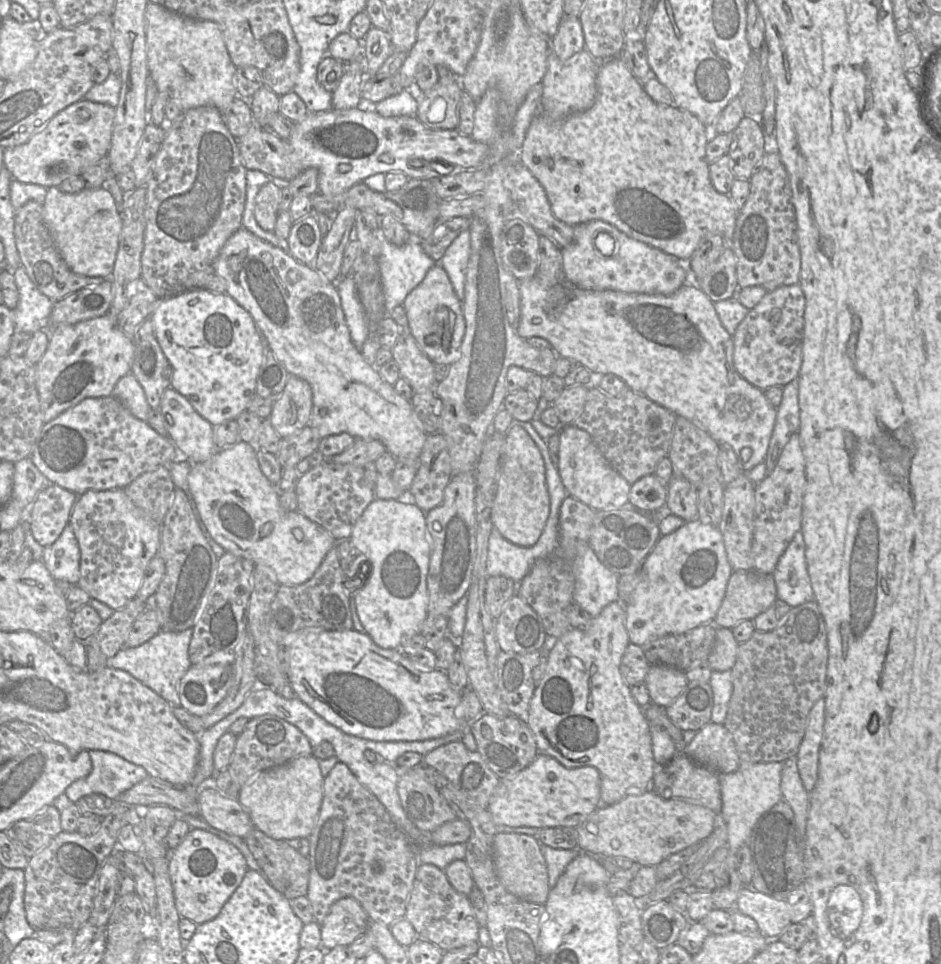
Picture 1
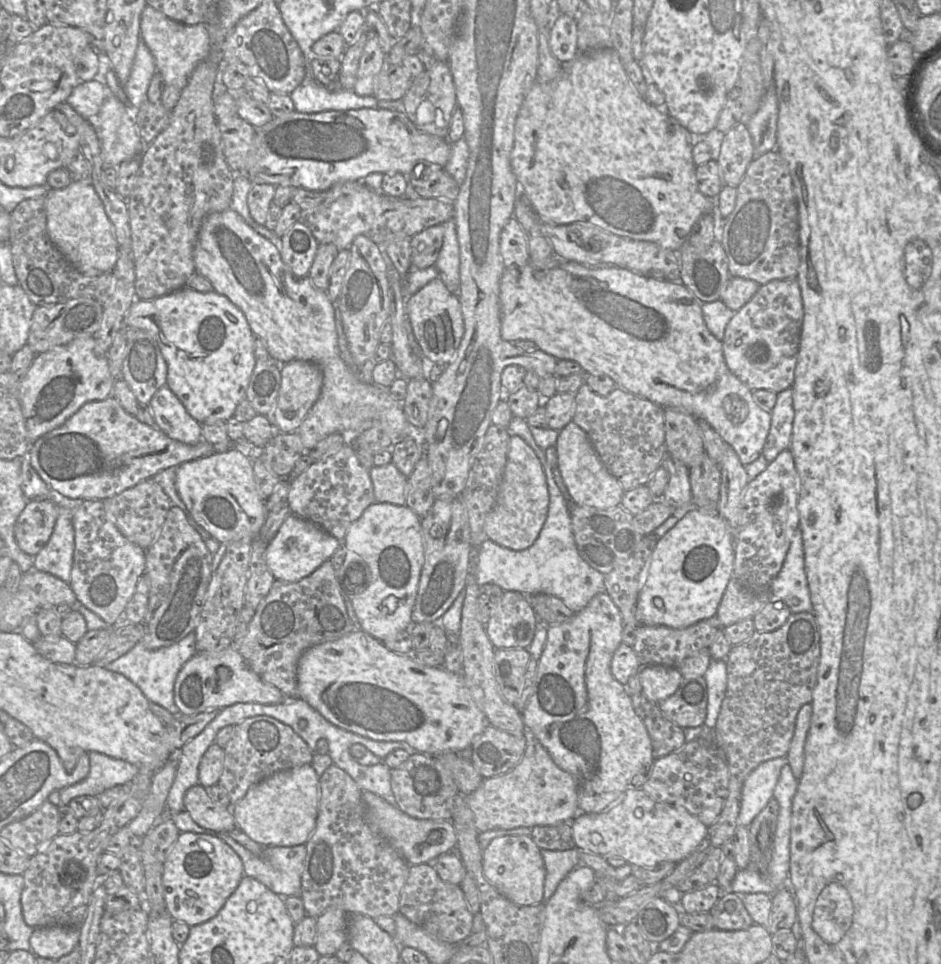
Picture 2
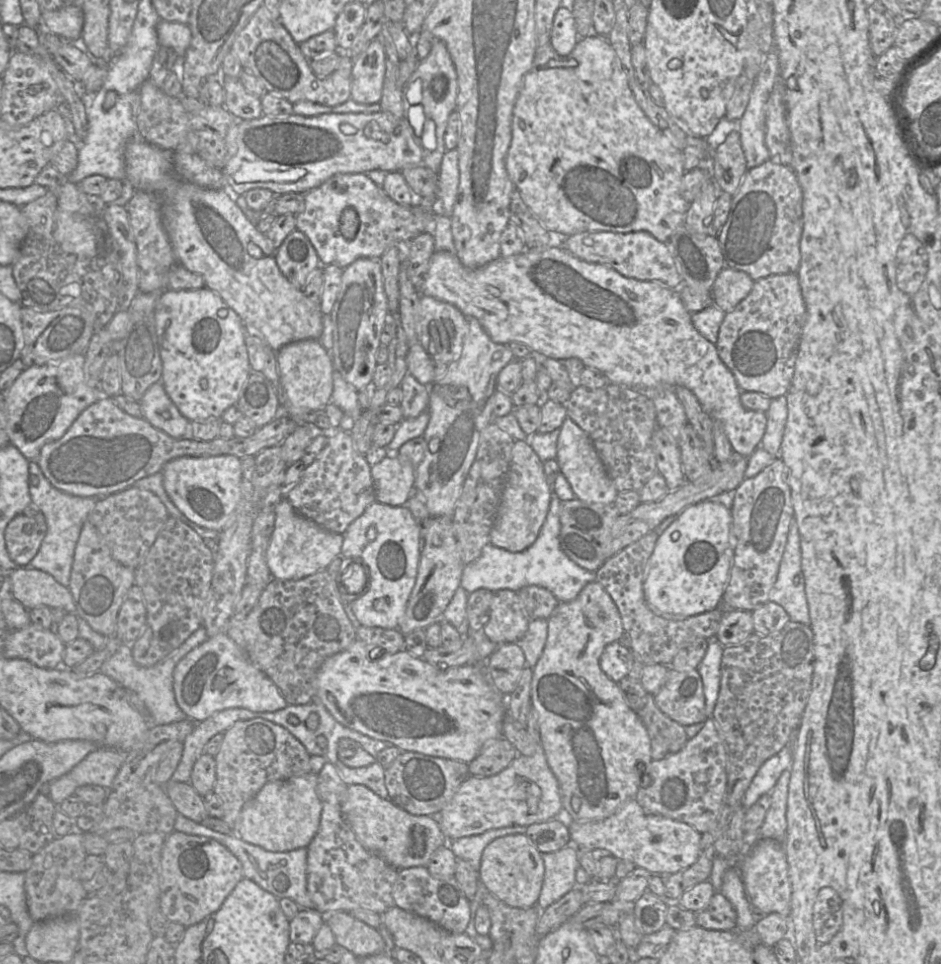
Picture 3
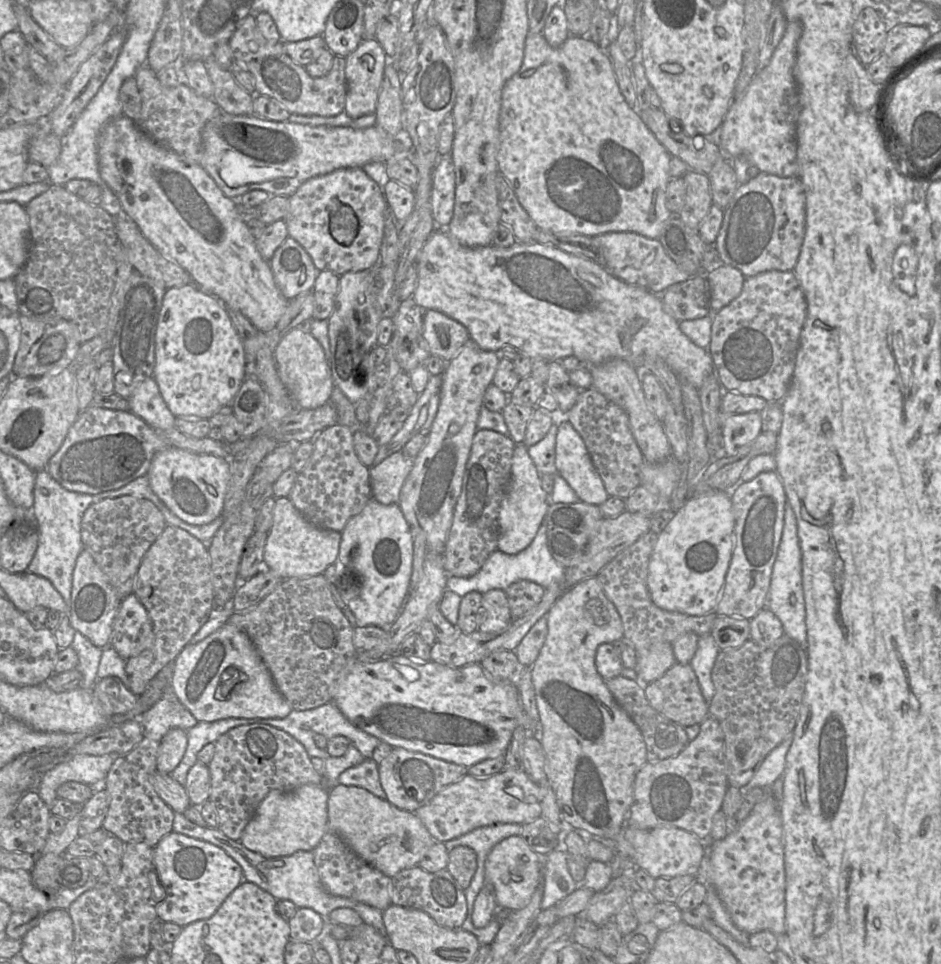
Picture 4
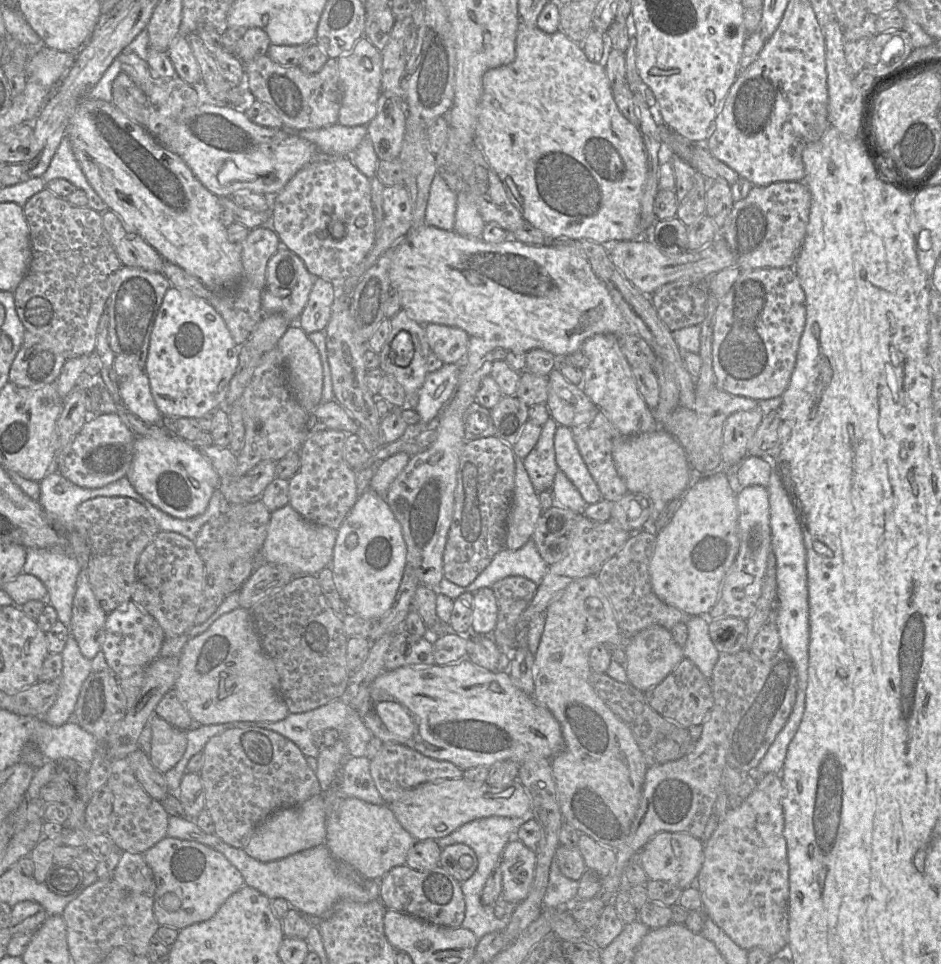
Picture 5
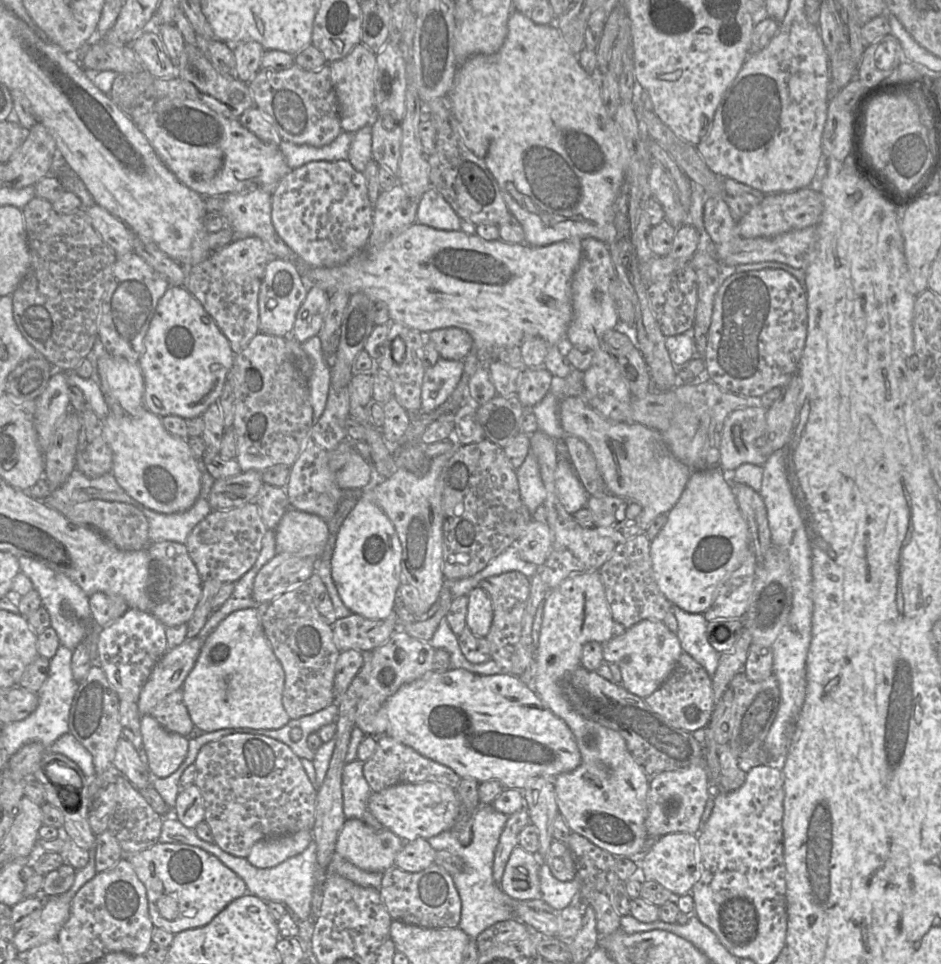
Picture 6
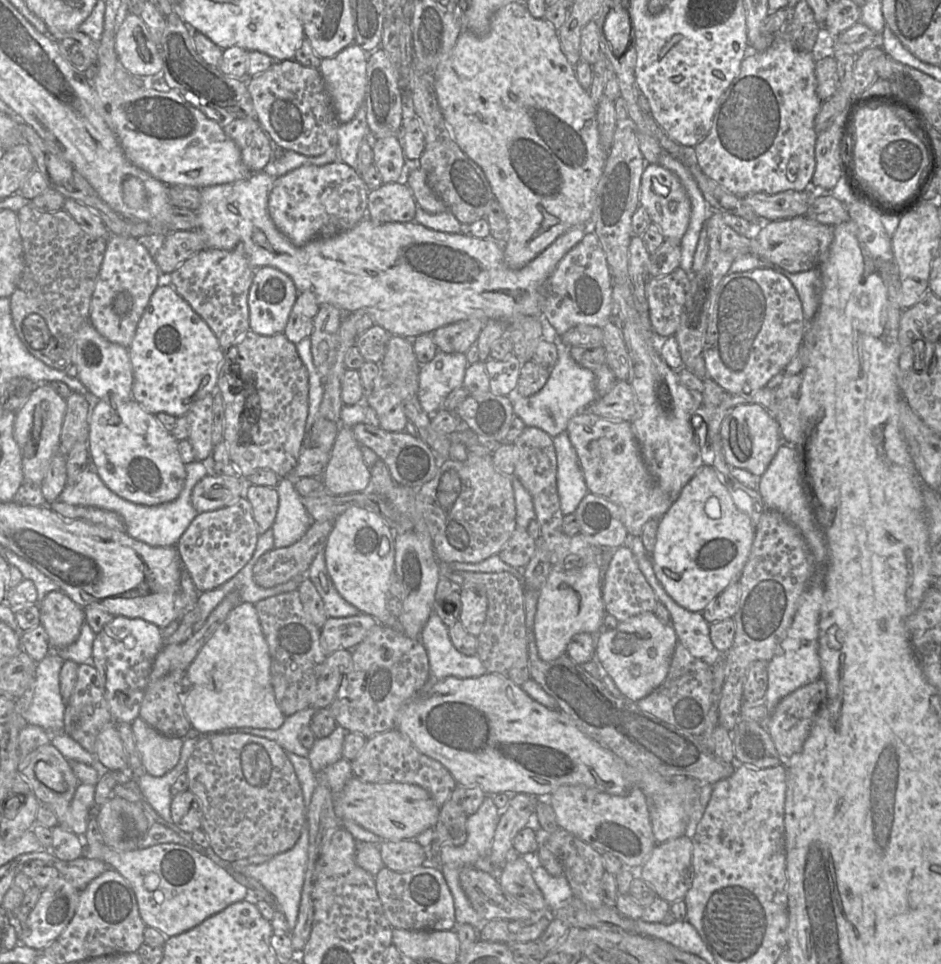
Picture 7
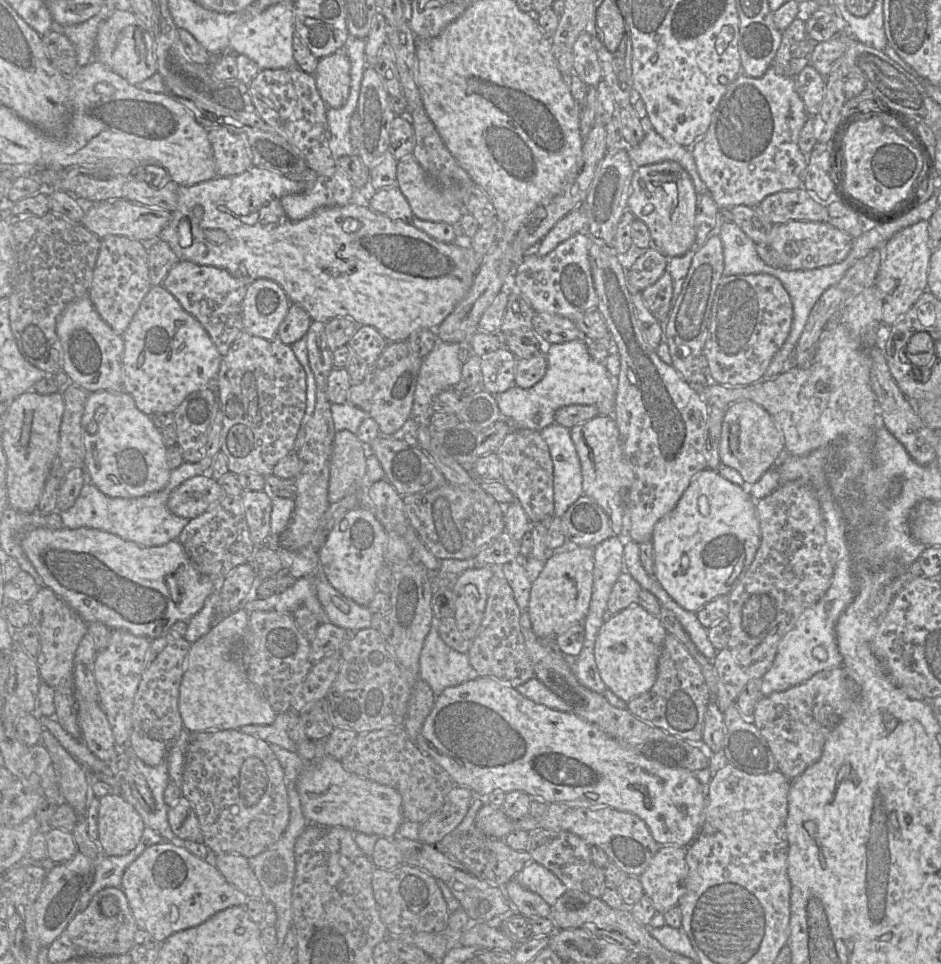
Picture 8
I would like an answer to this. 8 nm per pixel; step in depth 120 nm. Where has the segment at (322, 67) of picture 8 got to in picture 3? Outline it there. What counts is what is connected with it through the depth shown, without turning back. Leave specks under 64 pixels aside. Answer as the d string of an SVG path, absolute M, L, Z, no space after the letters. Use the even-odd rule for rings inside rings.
M379 38L353 59L350 99L359 104L376 104L382 97L385 76L384 46Z

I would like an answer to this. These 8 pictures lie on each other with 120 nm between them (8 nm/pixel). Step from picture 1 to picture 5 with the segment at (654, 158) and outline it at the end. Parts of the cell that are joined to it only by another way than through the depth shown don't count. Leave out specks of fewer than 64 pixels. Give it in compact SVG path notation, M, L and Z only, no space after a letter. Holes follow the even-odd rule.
M520 21L516 37L516 56L512 63L488 70L482 77L482 97L478 108L475 141L487 162L501 180L510 202L523 218L543 232L550 240L587 239L606 246L618 241L646 237L642 231L642 195L647 178L648 160L639 129L630 123L619 111L612 87L605 69L590 62L581 46L569 39L563 32L548 34L537 26Z

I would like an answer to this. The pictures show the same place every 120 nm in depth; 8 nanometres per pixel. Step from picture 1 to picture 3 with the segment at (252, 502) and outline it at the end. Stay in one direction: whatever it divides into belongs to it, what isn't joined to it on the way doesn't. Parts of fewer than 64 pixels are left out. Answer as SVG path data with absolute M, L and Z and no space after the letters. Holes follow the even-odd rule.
M234 455L182 456L168 461L161 470L164 489L176 507L202 528L221 531L241 498L242 467ZM286 497L275 507L275 524L267 549L267 565L272 579L297 580L327 569L334 558L341 555L344 537L342 534L330 532L314 521L300 515Z

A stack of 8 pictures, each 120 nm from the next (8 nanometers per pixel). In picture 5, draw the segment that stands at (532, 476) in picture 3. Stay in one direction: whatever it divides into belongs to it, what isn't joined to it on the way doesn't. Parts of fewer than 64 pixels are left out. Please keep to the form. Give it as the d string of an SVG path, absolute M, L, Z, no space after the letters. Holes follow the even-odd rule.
M516 458L515 487L508 518L506 548L518 550L530 539L543 511L523 460Z

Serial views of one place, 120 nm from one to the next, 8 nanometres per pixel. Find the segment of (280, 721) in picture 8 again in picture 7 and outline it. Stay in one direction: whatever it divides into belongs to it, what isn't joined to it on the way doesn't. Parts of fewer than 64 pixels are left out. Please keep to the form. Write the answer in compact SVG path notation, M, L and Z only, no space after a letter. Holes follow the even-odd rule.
M308 707L300 710L290 716L286 716L284 723L278 729L259 729L251 727L239 727L224 729L219 732L213 733L244 733L251 734L259 737L264 737L269 740L275 741L286 752L297 754L298 756L308 757L309 750L306 749L299 741L299 733L305 726L309 726L309 723L314 715L314 707Z

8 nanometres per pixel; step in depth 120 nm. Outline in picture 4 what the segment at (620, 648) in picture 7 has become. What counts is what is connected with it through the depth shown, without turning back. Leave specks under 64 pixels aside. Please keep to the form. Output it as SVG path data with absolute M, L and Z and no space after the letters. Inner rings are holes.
M662 642L653 644L645 654L637 654L635 671L638 680L647 685L659 678L676 662L673 646Z

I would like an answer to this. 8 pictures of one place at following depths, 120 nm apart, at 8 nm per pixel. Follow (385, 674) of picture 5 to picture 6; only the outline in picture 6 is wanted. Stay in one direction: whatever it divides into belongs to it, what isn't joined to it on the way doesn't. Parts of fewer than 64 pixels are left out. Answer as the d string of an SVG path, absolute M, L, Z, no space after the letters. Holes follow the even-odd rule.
M462 668L430 671L400 687L386 700L385 707L388 715L385 735L448 766L461 778L473 778L479 783L497 780L504 789L522 791L531 778L555 778L573 771L581 763L576 739L568 725L541 701L533 690L533 683L527 686L512 674L479 675Z

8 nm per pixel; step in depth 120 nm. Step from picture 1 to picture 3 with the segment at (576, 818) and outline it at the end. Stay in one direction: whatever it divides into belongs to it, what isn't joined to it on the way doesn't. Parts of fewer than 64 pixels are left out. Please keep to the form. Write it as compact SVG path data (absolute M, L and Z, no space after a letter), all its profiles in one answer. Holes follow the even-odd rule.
M535 708L528 714L527 731L537 743L535 753L530 756L518 755L515 760L498 774L488 777L469 776L461 783L450 802L435 816L448 841L482 834L488 830L510 826L530 826L554 819L563 808L558 781L550 769L545 751L541 745L541 735Z

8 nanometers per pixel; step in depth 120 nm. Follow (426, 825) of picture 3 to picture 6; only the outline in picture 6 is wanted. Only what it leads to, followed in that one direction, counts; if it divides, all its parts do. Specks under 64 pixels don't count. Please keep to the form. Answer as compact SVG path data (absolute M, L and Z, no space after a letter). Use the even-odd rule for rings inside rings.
M346 819L335 853L362 870L383 873L396 867L395 857L404 844L387 828L375 829L359 819Z

